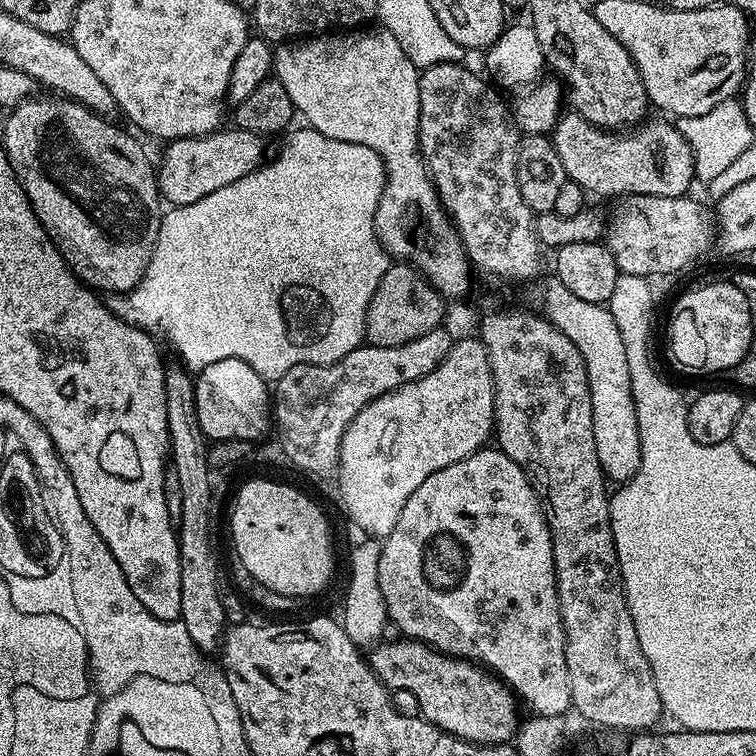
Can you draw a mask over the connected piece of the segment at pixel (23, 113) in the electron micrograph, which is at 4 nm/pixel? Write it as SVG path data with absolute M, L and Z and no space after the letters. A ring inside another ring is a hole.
M29 98L24 103L11 109L7 113L8 121L4 124L4 144L2 151L8 156L10 166L38 218L38 222L46 230L46 234L54 242L54 246L62 254L62 258L68 263L69 270L80 280L83 280L89 288L97 293L105 294L126 294L144 276L146 266L156 249L158 234L160 233L160 222L162 219L162 197L160 195L160 185L156 183L157 169L148 161L148 156L144 153L144 148L128 132L123 132L116 124L111 124L111 119L98 116L95 112L87 109L75 100L67 98L54 98L58 100L36 100Z

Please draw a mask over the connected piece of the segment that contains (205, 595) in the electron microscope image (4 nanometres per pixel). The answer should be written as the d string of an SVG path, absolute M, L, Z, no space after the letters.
M171 366L164 369L164 417L168 422L168 442L170 445L170 468L178 474L178 490L182 494L182 518L178 521L178 539L180 541L180 573L182 586L180 587L180 618L186 626L186 634L205 654L221 647L226 631L221 599L218 598L216 581L216 556L212 553L214 534L210 530L209 505L211 492L214 487L213 469L208 467L209 441L204 434L204 424L200 420L200 412L196 409L196 388L192 385L193 373L183 366Z

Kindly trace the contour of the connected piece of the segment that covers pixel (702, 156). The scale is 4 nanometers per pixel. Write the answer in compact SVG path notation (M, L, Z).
M736 98L718 102L718 106L714 106L714 110L706 114L679 117L678 127L693 152L695 179L700 182L716 180L719 176L726 175L743 158L744 151L751 146L754 136L743 103Z

